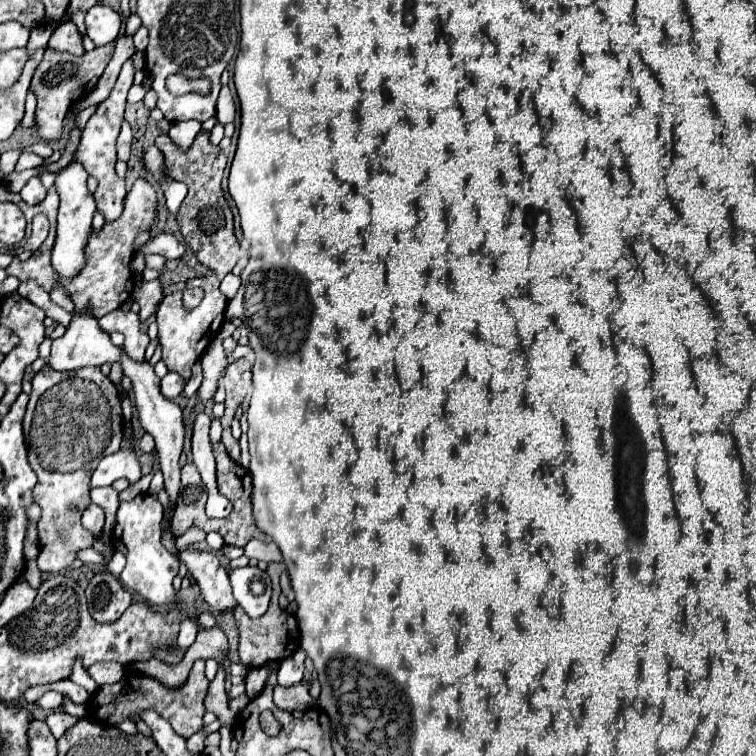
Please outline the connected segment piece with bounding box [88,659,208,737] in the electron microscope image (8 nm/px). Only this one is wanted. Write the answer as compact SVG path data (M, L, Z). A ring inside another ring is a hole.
M198 659L190 671L190 677L188 681L178 687L178 689L166 689L164 685L156 683L154 679L150 677L140 677L140 691L134 691L128 677L124 677L120 683L116 685L104 685L98 689L98 695L92 695L90 697L90 703L88 709L90 709L90 715L94 721L102 723L102 725L114 725L118 721L124 721L124 719L132 719L132 721L138 721L138 713L140 711L146 711L146 709L152 709L152 711L158 711L166 721L170 721L172 729L182 735L182 737L190 737L192 733L196 733L198 729L202 729L202 715L204 715L204 697L208 693L208 679L204 675L204 659Z

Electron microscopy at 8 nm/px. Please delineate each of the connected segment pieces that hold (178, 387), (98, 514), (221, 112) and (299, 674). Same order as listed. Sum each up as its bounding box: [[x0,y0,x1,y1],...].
[[160,373,184,399],[82,503,104,535],[216,85,236,125],[278,647,306,687]]

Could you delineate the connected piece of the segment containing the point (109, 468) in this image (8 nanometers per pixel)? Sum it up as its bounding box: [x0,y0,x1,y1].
[90,431,142,487]

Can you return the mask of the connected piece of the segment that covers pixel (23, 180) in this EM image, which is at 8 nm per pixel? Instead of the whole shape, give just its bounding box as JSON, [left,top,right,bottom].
[5,168,39,193]

